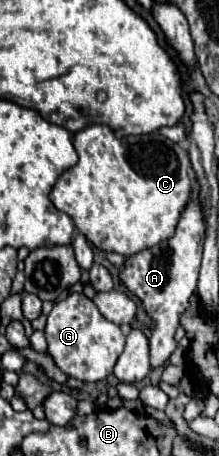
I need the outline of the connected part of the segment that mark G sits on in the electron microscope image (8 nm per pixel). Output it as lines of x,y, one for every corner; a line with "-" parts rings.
70,294
68,298
54,304
52,312
48,314
44,332
48,338
50,356
54,358
58,368
66,376
78,378
84,382
104,380
112,372
118,356
122,354
124,340
126,340
120,326
114,322
108,322
98,312
94,302
84,294

